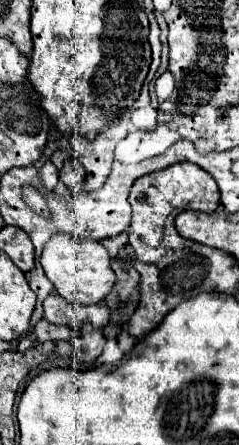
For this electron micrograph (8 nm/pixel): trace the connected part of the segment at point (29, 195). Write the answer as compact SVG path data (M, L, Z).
M26 186L24 188L24 200L30 202L30 206L38 212L38 214L48 214L46 210L46 202L44 202L44 196L40 192L36 192L32 186Z

